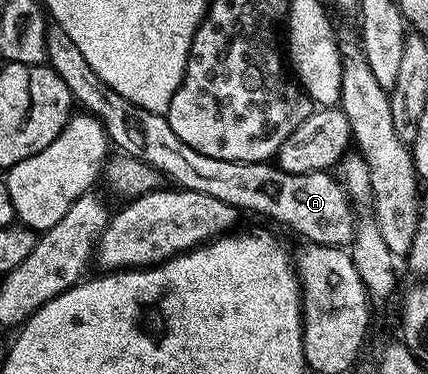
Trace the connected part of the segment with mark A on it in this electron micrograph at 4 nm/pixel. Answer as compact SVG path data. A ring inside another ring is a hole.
M50 24L46 27L46 57L51 70L56 72L56 76L60 76L60 80L64 80L64 84L68 84L68 92L74 97L75 103L85 113L93 114L95 118L102 121L102 127L106 130L106 137L110 139L115 147L119 146L121 153L128 158L135 158L144 164L148 164L153 170L158 171L163 179L171 178L175 187L183 190L191 190L192 192L204 192L207 196L216 196L216 200L224 200L224 204L232 204L240 212L251 210L254 214L263 214L266 218L271 218L274 222L279 222L282 226L291 226L296 233L306 242L315 242L321 246L341 246L345 247L354 240L354 228L356 225L356 210L352 205L350 197L346 195L346 189L343 188L341 182L330 170L317 170L316 172L304 172L303 174L293 174L292 172L284 172L276 164L265 162L237 162L236 160L216 160L216 156L204 156L204 152L196 152L196 148L188 148L188 144L184 144L184 140L180 140L180 136L176 136L176 132L172 132L172 124L167 120L165 114L157 114L156 112L148 112L148 108L140 108L140 104L132 104L132 100L124 100L124 96L120 96L120 92L116 92L112 88L108 88L108 84L104 84L104 80L100 80L100 76L96 76L96 71L92 69L92 64L88 64L88 60L84 60L80 48L76 48L76 43L72 41L72 36L68 36L68 32L64 32L64 28L60 28L57 24Z

